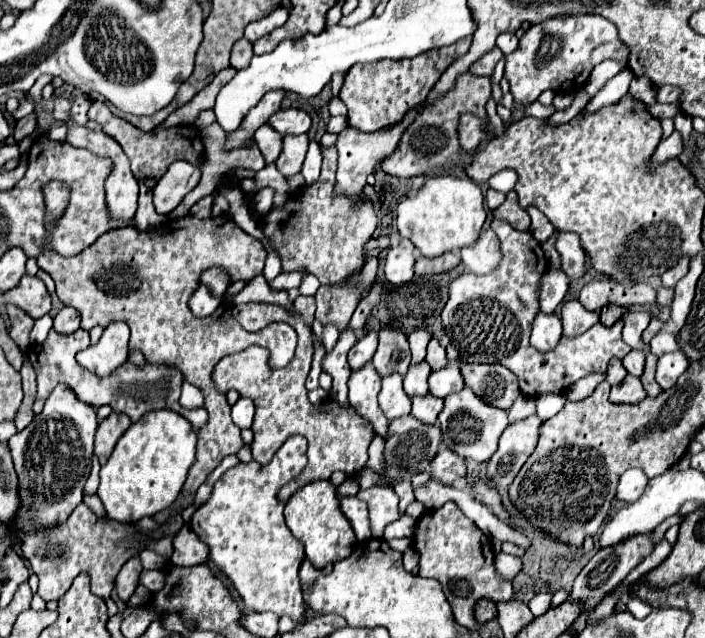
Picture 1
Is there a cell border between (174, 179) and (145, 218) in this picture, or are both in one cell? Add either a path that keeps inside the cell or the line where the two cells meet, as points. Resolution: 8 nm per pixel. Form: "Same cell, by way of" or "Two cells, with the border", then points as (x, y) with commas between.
Two cells, with the border (153, 190), (153, 204), (156, 213), (159, 213), (160, 215), (168, 215)

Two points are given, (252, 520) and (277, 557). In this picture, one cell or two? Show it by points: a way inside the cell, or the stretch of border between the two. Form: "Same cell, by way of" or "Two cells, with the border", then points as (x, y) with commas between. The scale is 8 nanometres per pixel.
Same cell, by way of (261, 543)

